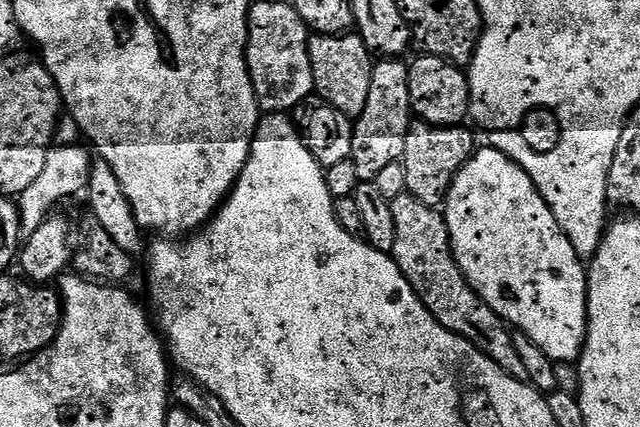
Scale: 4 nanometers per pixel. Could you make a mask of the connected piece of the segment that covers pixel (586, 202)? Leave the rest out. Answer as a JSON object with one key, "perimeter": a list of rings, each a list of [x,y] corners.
{"perimeter":[[[492,130],[486,137],[486,144],[490,148],[501,151],[507,158],[513,159],[530,175],[579,257],[594,257],[606,232],[605,217],[607,209],[609,210],[608,177],[616,151],[611,149],[611,153],[607,153],[607,149],[603,149],[603,153],[599,153],[599,157],[591,157],[591,161],[587,161],[587,157],[583,157],[583,161],[575,161],[575,145],[579,145],[575,137],[563,138],[549,154],[537,153],[532,149],[520,130]]]}

